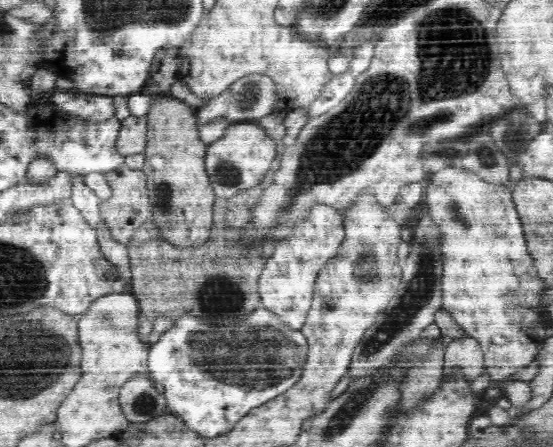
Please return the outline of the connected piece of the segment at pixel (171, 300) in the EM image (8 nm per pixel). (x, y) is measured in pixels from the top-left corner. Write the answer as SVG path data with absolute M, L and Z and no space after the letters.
M268 114L258 118L259 125L276 140L276 156L270 171L262 179L246 191L230 198L216 197L214 201L214 223L211 224L210 239L197 246L178 247L166 241L160 228L153 223L152 216L138 228L133 237L126 243L129 253L130 293L139 303L141 316L149 320L156 317L180 317L192 313L198 319L206 319L206 323L226 323L226 319L248 316L260 307L261 298L257 286L258 279L266 260L272 255L275 241L266 234L259 236L249 244L242 244L242 233L246 225L254 221L254 207L261 203L264 191L274 183L274 175L281 166L281 155L286 146L282 139L286 135L283 119Z

